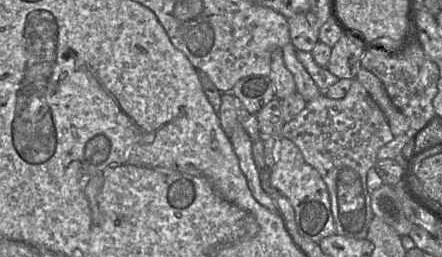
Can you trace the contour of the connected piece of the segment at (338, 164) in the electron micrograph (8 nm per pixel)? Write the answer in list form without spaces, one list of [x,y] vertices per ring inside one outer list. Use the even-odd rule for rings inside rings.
[[[353,79],[350,90],[342,99],[331,99],[321,93],[308,101],[293,120],[284,124],[281,136],[299,148],[304,160],[319,172],[327,185],[336,234],[366,239],[374,217],[367,173],[375,167],[379,149],[395,137],[368,91]]]

